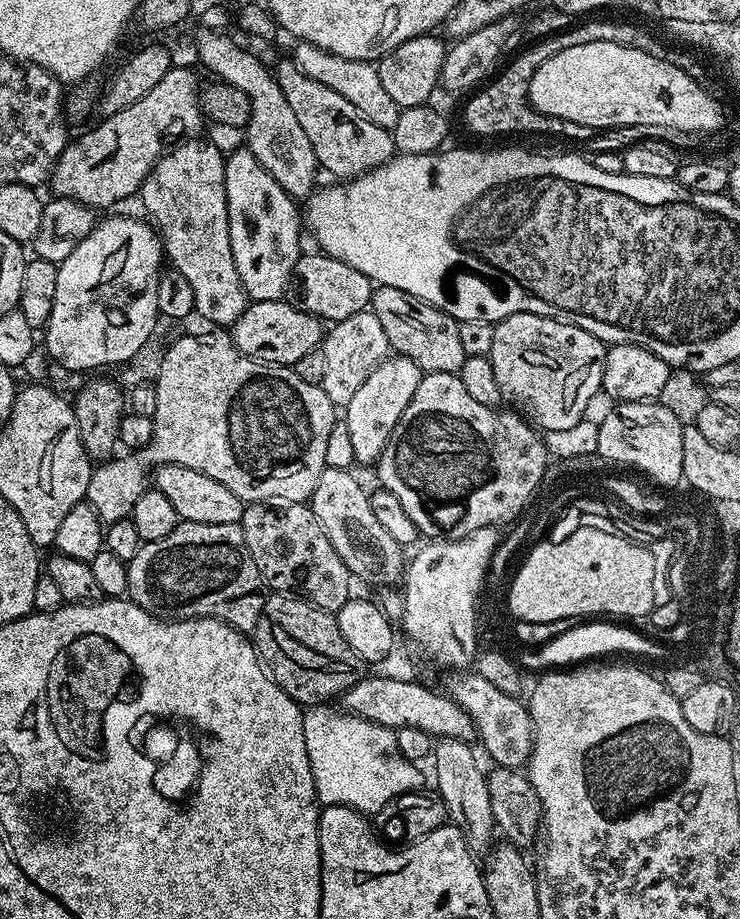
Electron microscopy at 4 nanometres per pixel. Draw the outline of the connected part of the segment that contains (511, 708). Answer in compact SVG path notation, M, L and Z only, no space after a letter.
M460 674L452 684L450 697L473 720L479 743L484 743L493 765L501 768L523 769L532 752L532 719L523 699L502 694L494 682L486 682L479 674Z

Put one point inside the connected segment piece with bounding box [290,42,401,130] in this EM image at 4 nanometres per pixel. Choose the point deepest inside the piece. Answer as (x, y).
(357, 80)

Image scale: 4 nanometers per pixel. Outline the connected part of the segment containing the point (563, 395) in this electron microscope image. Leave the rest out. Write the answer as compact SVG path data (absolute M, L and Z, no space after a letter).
M519 312L495 325L490 359L501 397L509 400L512 403L509 405L527 417L537 429L553 432L567 430L585 419L588 403L595 398L596 392L598 396L601 391L605 351L606 345L602 341L578 326L558 322L549 316Z

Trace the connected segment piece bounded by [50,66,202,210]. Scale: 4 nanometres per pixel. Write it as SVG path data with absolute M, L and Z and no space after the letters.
M173 66L150 90L150 94L145 94L143 98L138 98L126 110L118 110L118 114L103 117L97 128L92 128L89 132L84 132L80 137L73 139L62 150L58 162L52 168L50 185L56 196L64 196L68 200L76 200L79 204L85 204L87 208L99 210L108 208L111 204L120 204L123 200L128 200L139 193L142 182L152 172L152 167L160 161L161 156L166 151L169 143L168 135L180 136L176 138L192 138L202 125L202 113L200 111L200 89L202 80L199 80L188 68Z

